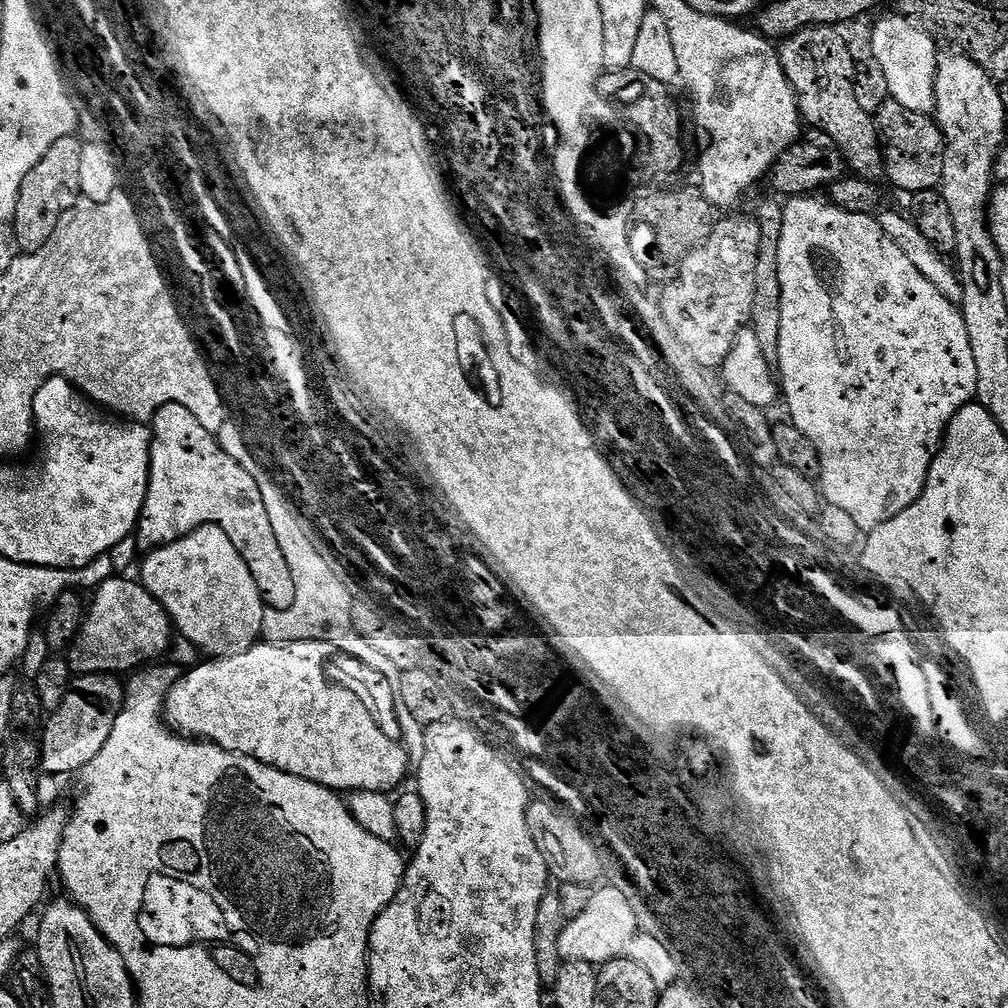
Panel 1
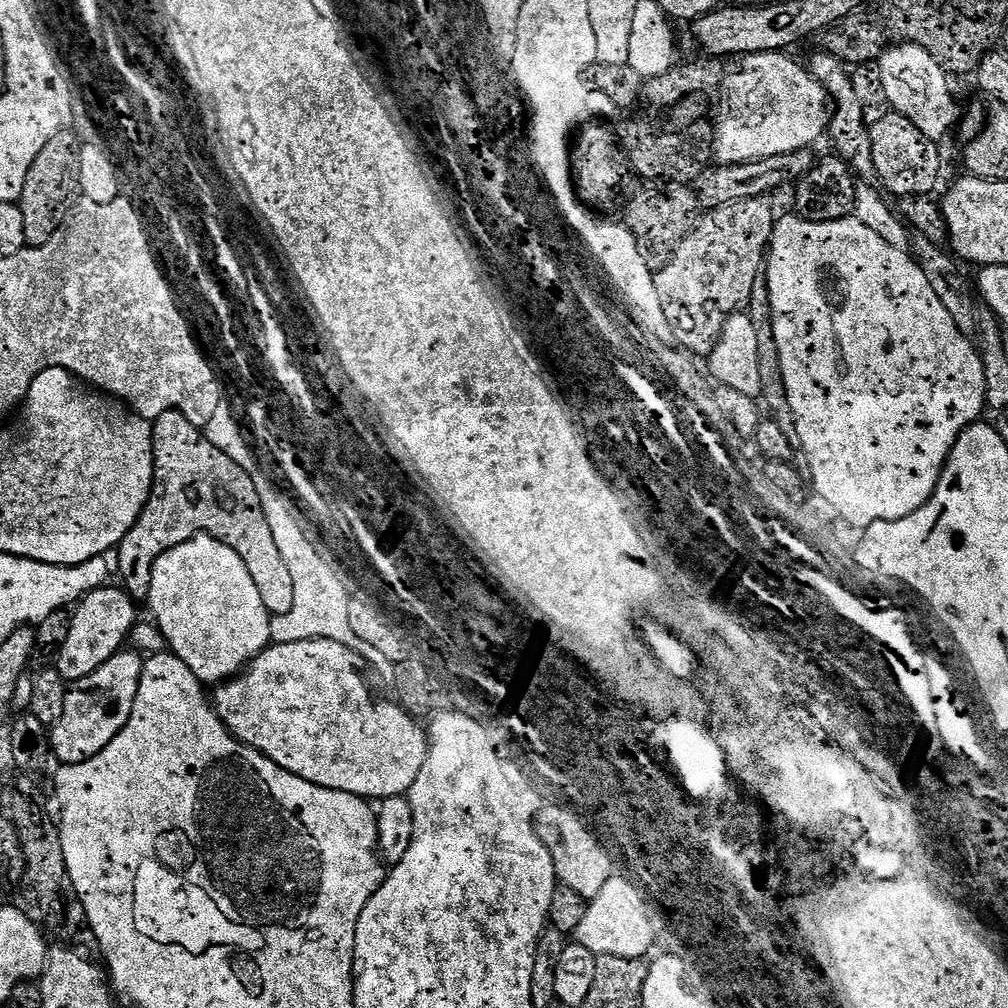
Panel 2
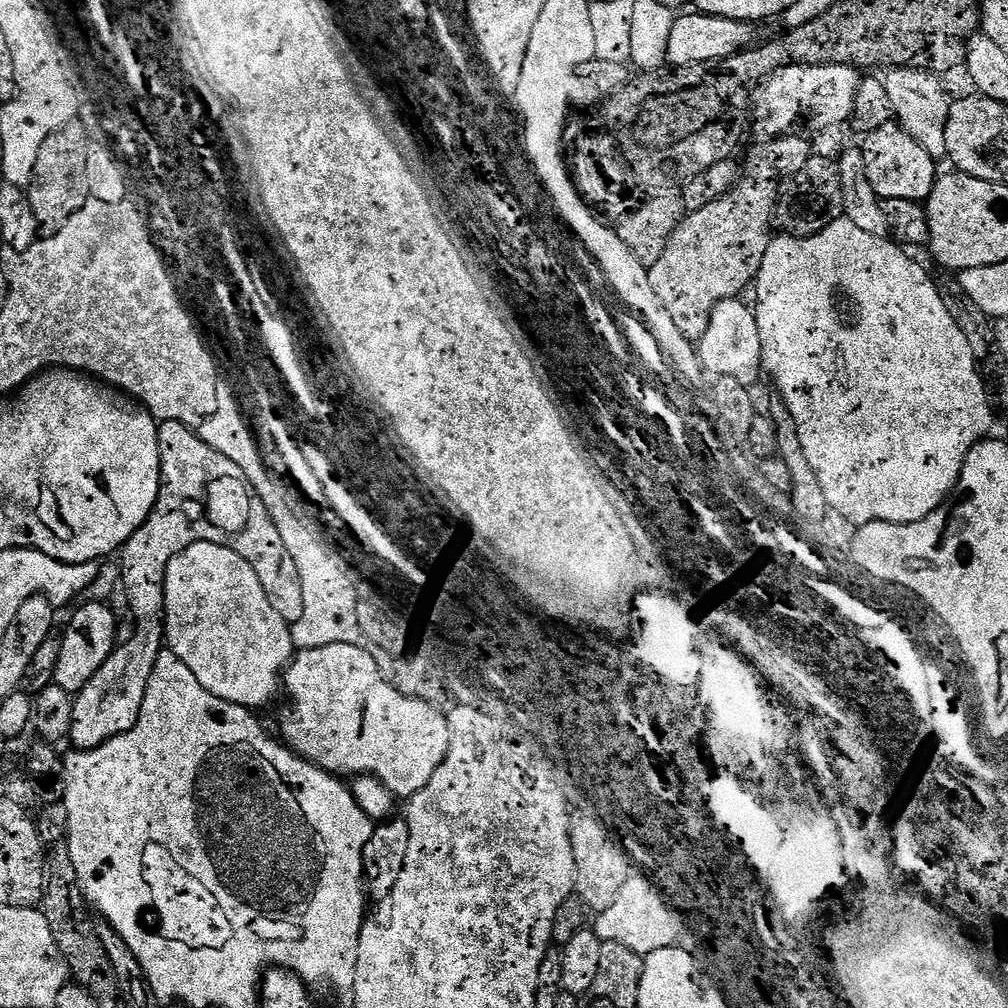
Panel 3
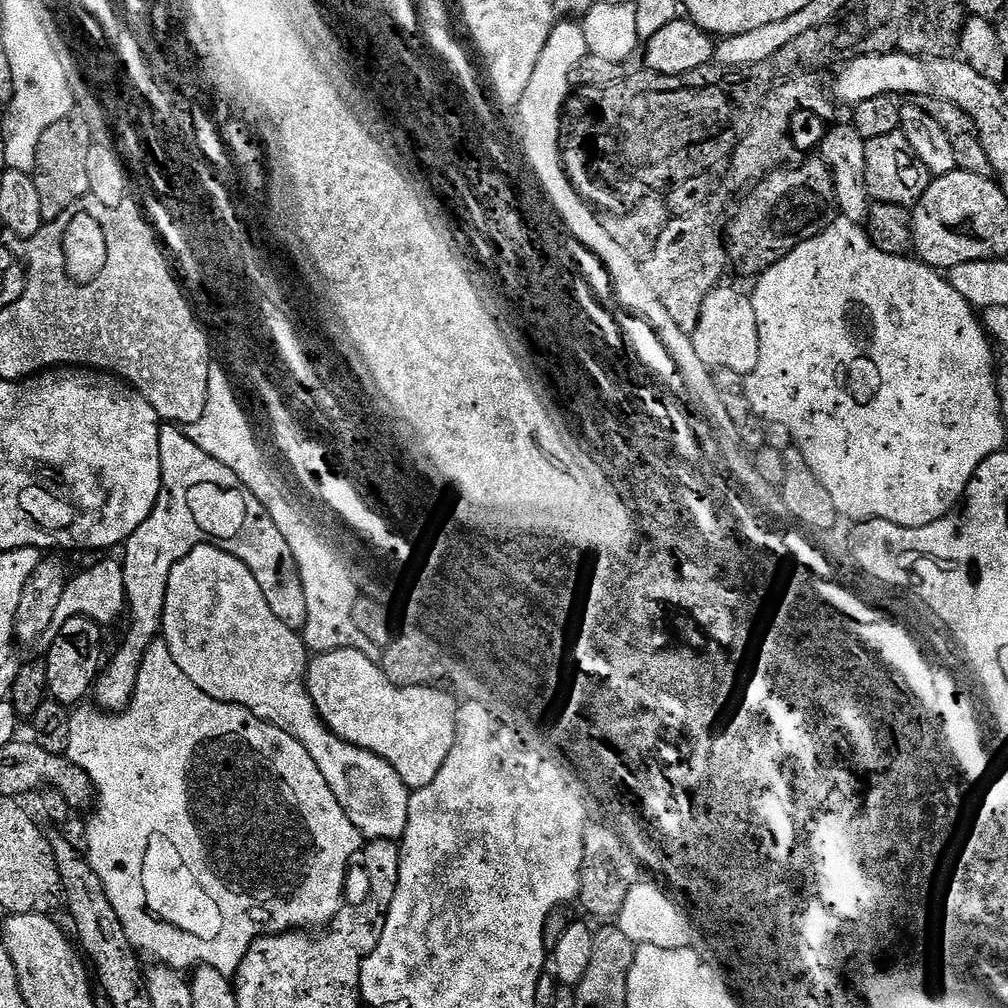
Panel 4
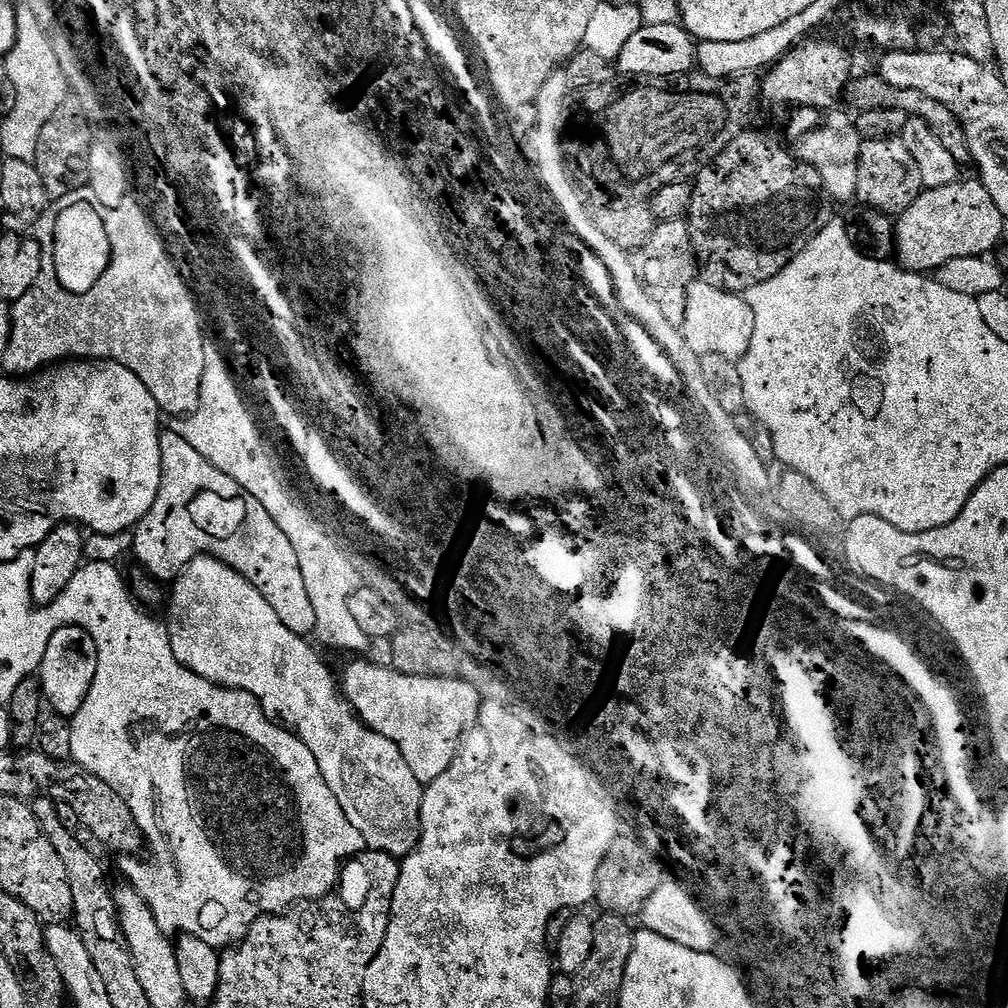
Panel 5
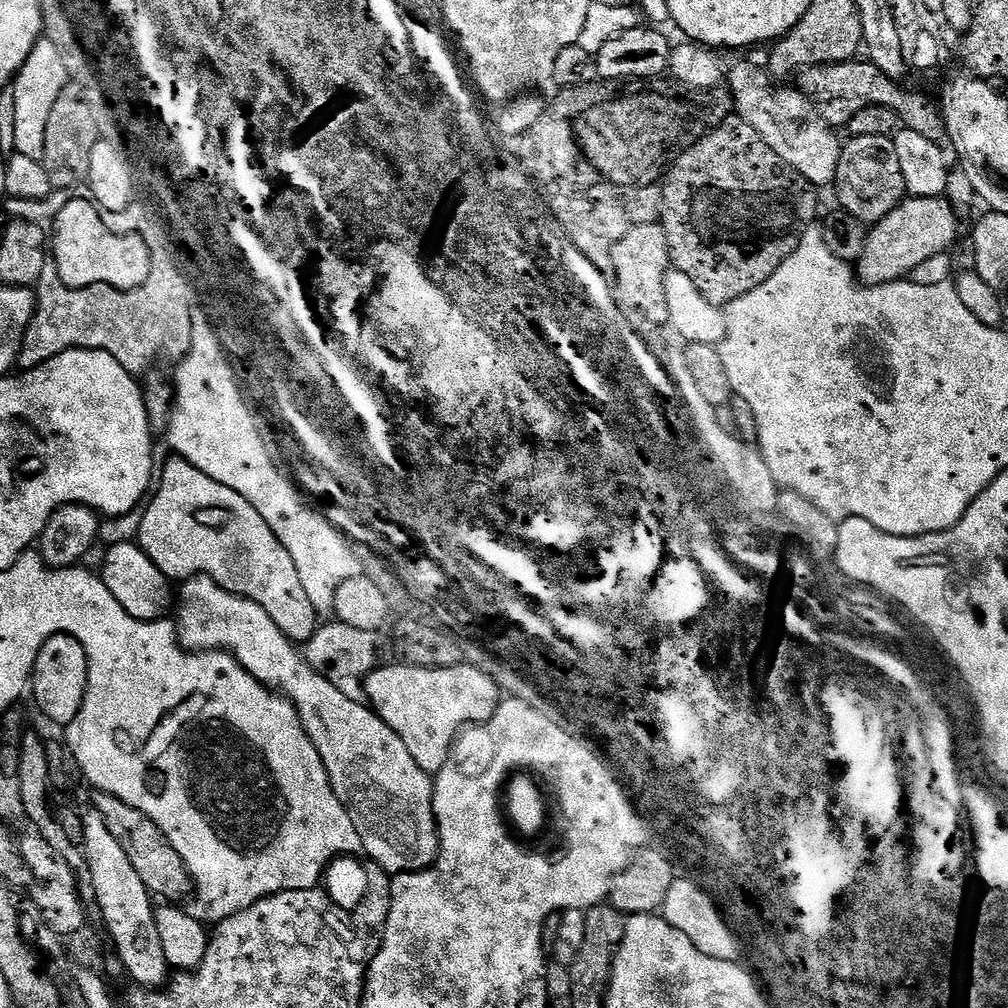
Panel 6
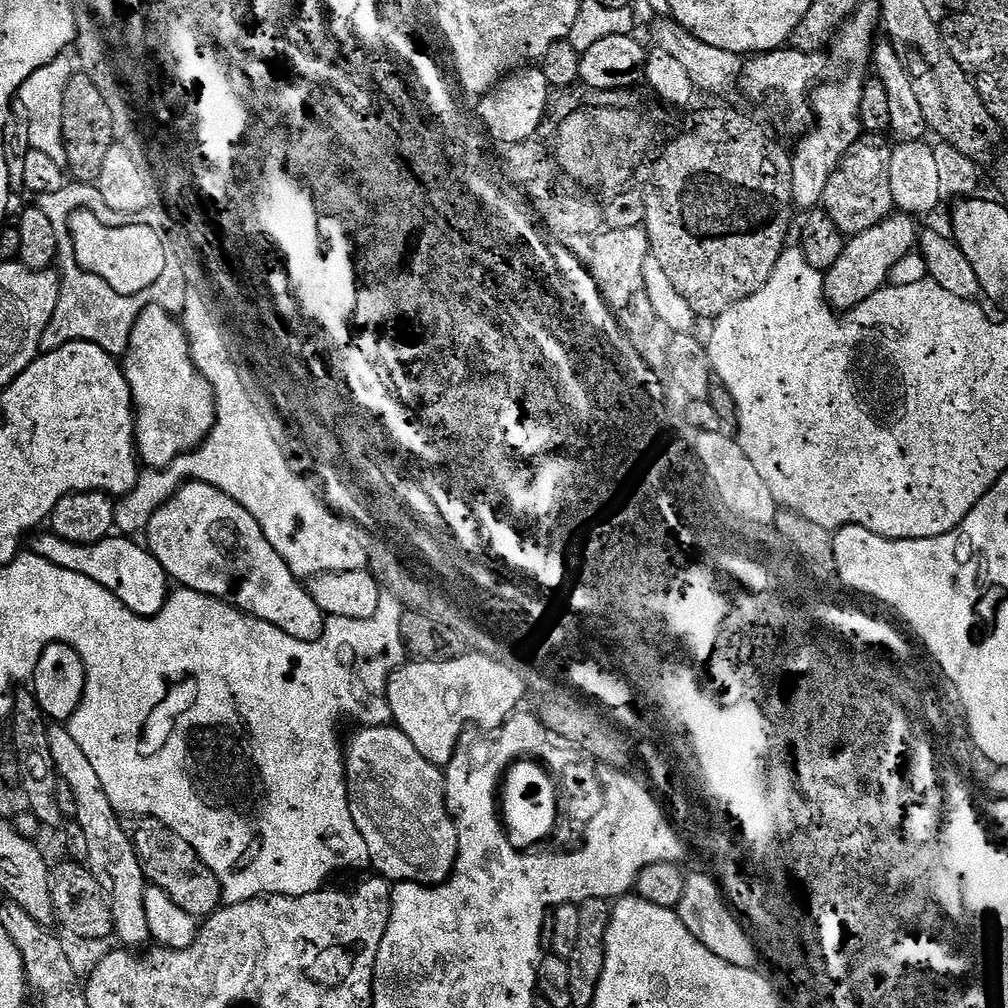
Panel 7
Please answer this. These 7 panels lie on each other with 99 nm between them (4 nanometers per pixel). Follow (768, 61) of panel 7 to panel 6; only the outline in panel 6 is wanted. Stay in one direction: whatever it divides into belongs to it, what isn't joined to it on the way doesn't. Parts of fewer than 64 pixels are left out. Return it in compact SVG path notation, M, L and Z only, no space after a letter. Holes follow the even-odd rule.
M853 58L841 64L817 64L804 69L798 76L798 87L817 108L820 109L825 120L833 126L846 126L858 114L858 110L866 110L870 106L882 105L883 108L894 110L899 123L905 128L912 128L924 138L930 138L930 142L943 145L944 139L949 139L950 125L944 118L943 111L935 99L931 100L924 92L911 92L898 80L891 80L878 66L869 63L864 58Z

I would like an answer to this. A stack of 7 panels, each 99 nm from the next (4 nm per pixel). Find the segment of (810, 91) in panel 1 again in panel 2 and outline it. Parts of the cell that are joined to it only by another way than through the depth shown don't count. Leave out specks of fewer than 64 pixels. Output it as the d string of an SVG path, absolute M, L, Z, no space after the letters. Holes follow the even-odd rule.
M816 50L806 67L812 73L813 78L828 91L833 104L833 112L829 119L828 136L831 137L837 152L835 152L845 163L849 164L853 173L864 182L876 180L876 171L873 164L873 148L870 146L869 125L864 115L864 107L855 97L854 88L849 71L836 60L829 52Z

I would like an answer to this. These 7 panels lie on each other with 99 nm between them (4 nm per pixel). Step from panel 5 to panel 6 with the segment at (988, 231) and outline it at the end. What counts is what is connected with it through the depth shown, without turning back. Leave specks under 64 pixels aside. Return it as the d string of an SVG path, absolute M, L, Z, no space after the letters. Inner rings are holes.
M944 196L904 199L886 218L871 225L868 241L858 258L858 276L865 285L892 284L911 277L922 262L951 249L960 232L960 220L952 204Z

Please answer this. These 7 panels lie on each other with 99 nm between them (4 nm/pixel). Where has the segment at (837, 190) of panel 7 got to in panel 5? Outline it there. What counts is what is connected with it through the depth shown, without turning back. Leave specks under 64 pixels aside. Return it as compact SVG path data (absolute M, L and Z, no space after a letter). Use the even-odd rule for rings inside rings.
M902 138L864 140L857 164L858 184L855 199L863 207L885 212L890 217L899 217L925 189L922 174L918 174L918 165L914 163L914 158L910 158L910 150L906 150L906 142Z

